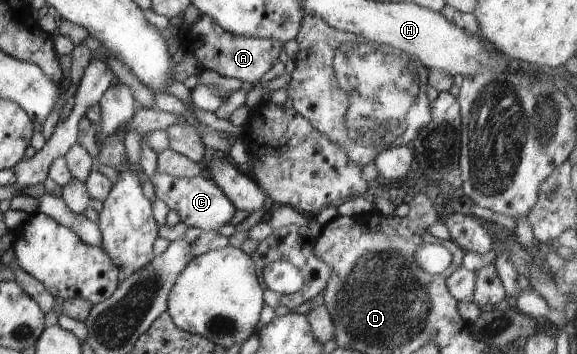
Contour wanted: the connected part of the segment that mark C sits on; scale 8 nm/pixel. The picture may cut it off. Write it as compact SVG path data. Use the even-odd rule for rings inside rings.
M155 170L151 177L151 184L153 184L153 192L155 192L156 198L163 200L169 206L169 210L176 212L180 221L185 222L189 227L199 227L204 231L216 232L226 223L231 222L231 218L235 216L237 208L229 202L223 191L209 176L177 178Z

